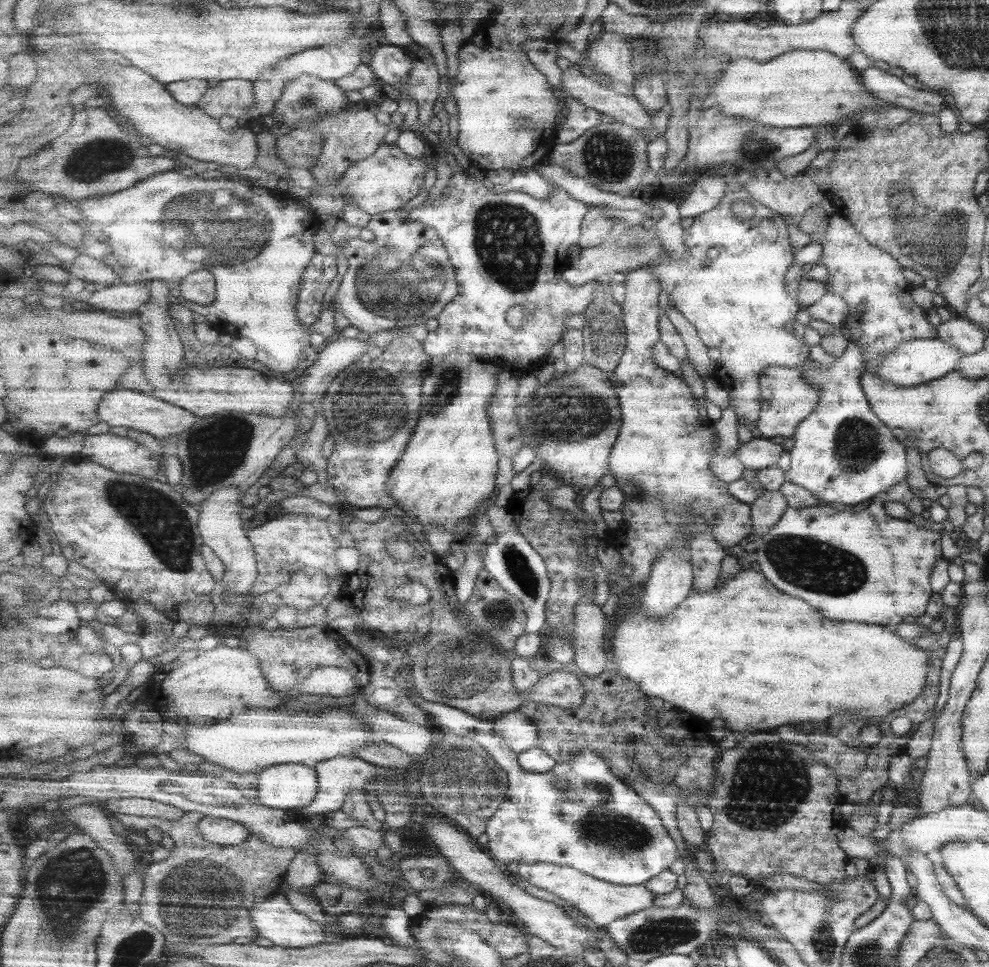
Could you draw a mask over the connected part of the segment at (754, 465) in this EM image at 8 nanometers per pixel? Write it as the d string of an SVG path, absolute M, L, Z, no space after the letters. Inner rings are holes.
M755 439L745 444L740 444L736 457L746 469L764 470L777 466L779 458L783 454L783 446L775 444L769 439Z

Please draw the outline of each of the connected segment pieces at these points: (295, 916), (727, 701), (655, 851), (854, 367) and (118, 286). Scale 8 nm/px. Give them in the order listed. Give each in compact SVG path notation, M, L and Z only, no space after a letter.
M279 892L269 897L269 900L255 904L255 908L251 908L251 921L255 924L255 929L259 936L269 940L274 946L292 949L302 949L311 946L319 946L321 944L334 942L336 939L341 939L347 936L353 930L359 931L365 922L365 916L361 914L361 910L353 912L353 914L345 913L338 917L337 929L329 929L323 927L315 920L300 914L289 903L288 896L285 892Z
M742 570L733 578L721 581L719 587L721 587L720 590L714 588L711 592L696 592L695 590L694 594L680 605L683 608L679 608L679 612L675 612L675 616L649 618L642 610L641 601L639 601L640 607L627 610L622 621L615 621L617 629L611 630L611 635L607 637L608 649L612 652L612 661L615 663L617 672L630 681L636 682L648 696L663 698L664 702L681 706L683 710L697 714L705 720L723 718L729 724L729 728L737 730L737 732L769 730L769 728L777 728L779 724L785 726L785 724L803 724L803 722L825 722L843 712L855 712L861 718L881 718L881 716L889 714L891 710L899 710L901 706L913 702L921 694L921 690L926 684L929 669L927 652L911 643L907 644L908 641L899 637L888 626L863 623L843 624L837 620L829 620L819 610L815 610L811 604L807 604L805 600L779 592L760 570L757 572Z
M410 690L410 699L431 715L434 728L447 730L447 734L471 738L484 747L493 760L508 774L508 795L498 811L489 819L486 835L491 856L502 866L509 863L537 864L551 863L573 867L599 880L619 885L644 885L669 870L673 862L681 857L676 840L662 823L658 812L631 785L620 779L591 749L581 749L570 761L559 761L550 771L544 773L525 772L518 765L518 754L496 733L489 720L481 720L467 712L443 706L437 702L423 700L417 690Z
M850 341L847 350L830 367L814 360L806 364L810 383L822 392L816 411L799 424L790 452L787 481L813 493L827 504L861 504L887 492L895 484L903 484L909 474L905 447L895 439L886 425L879 421L863 390L862 376L868 350Z
M145 281L135 284L117 282L111 286L97 287L94 293L83 297L91 306L97 306L97 310L119 315L147 304L150 301L150 285Z

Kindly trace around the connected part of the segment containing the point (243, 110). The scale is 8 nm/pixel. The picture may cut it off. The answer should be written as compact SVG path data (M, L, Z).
M225 80L219 81L218 85L210 88L197 106L217 120L223 116L231 116L239 122L248 118L248 112L255 103L253 81Z

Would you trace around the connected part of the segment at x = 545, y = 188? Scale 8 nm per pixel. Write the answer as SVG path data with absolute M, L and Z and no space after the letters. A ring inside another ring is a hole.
M522 171L515 172L508 183L504 185L493 185L491 189L496 194L517 191L545 200L546 198L550 198L554 186L537 172Z

